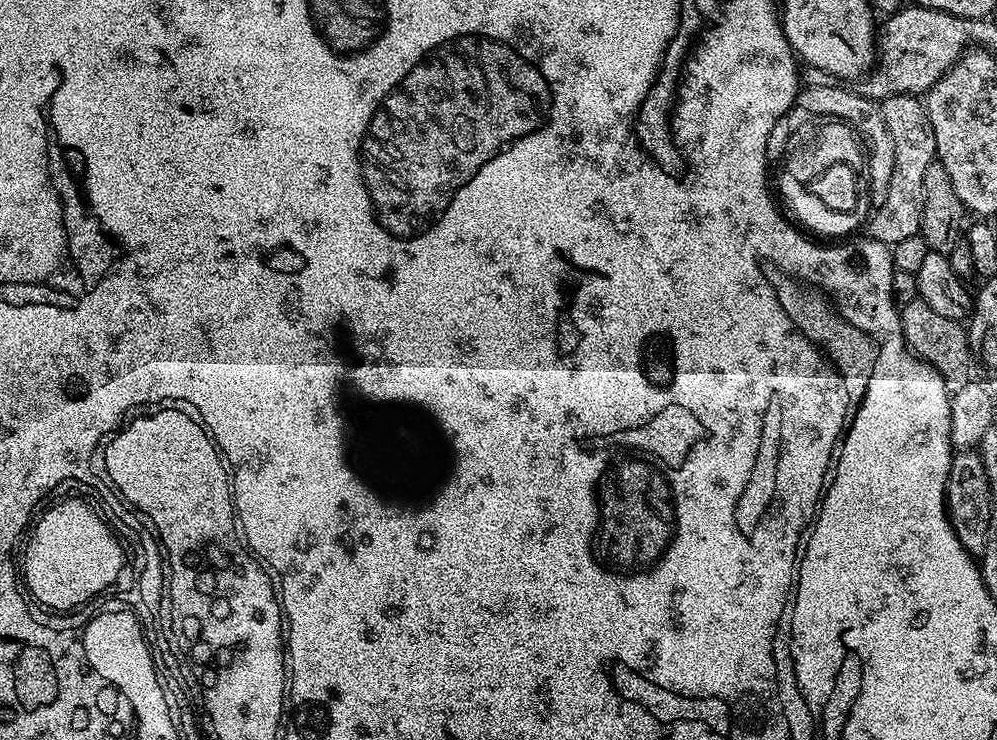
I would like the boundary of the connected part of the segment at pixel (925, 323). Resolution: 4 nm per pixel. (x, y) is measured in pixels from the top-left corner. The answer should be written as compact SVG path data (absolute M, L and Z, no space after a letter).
M919 298L900 308L900 321L904 341L911 348L912 353L918 359L926 361L943 378L949 393L960 392L962 386L973 383L974 357L972 347L968 345L967 327L961 321L942 318L942 314L930 310L930 306L926 306L926 302Z

